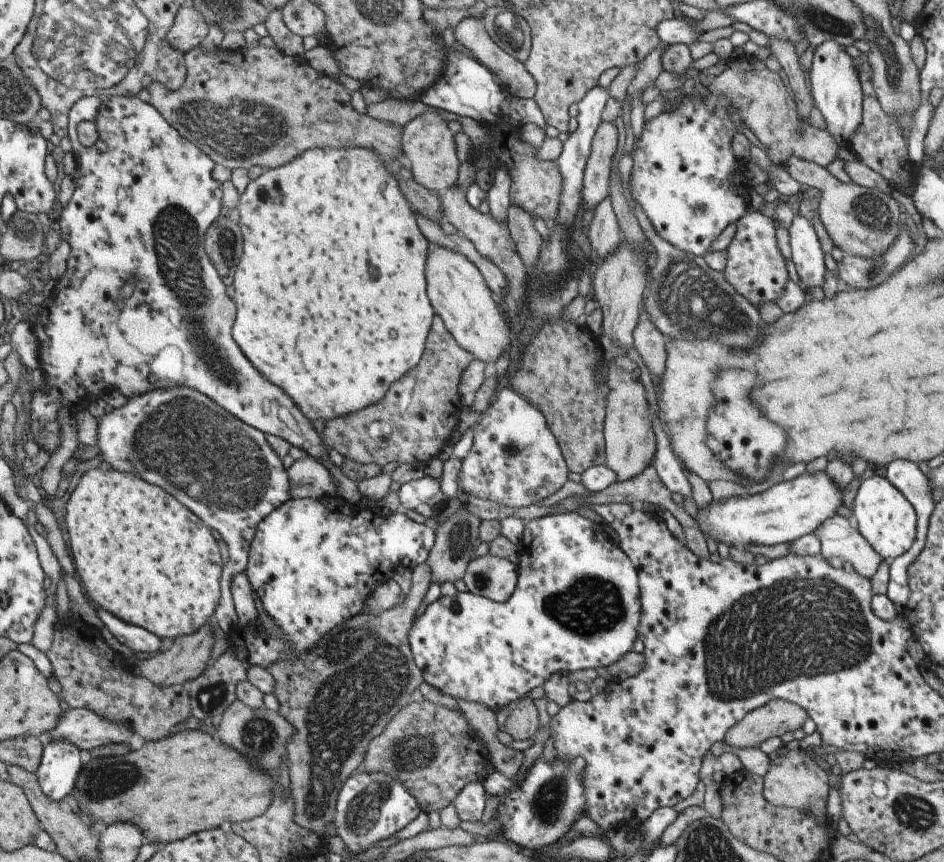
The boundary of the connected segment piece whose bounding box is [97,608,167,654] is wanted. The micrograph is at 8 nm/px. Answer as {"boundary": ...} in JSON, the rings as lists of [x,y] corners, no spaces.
{"boundary":[[[99,608],[97,615],[112,633],[112,636],[120,642],[126,644],[135,652],[144,652],[144,654],[154,654],[154,652],[162,651],[167,642],[159,639],[156,634],[148,632],[145,628],[129,624],[120,618],[116,618],[114,614],[108,613],[106,610]]]}

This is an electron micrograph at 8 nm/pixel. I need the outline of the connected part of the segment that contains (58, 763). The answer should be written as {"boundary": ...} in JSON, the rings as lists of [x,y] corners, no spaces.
{"boundary":[[[62,738],[45,741],[36,771],[42,792],[54,802],[63,800],[76,786],[85,761],[85,753],[70,741]]]}

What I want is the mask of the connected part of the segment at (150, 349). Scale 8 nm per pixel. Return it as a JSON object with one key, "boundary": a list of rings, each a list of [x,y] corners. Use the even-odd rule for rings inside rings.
{"boundary":[[[82,95],[78,102],[73,103],[69,112],[68,130],[65,132],[72,143],[72,151],[77,158],[77,166],[72,178],[75,182],[73,196],[70,201],[61,208],[61,214],[57,220],[56,227],[61,234],[61,238],[66,240],[70,245],[71,252],[67,260],[64,276],[55,281],[54,290],[37,314],[37,319],[33,325],[33,332],[39,342],[40,368],[44,373],[44,384],[40,388],[33,388],[28,399],[28,425],[26,434],[31,440],[37,442],[40,448],[47,453],[53,453],[59,445],[61,433],[58,423],[58,411],[63,408],[70,408],[72,412],[88,409],[90,400],[99,396],[104,390],[118,390],[120,394],[130,399],[135,396],[142,396],[151,390],[160,390],[167,388],[176,388],[176,386],[185,386],[197,390],[201,394],[208,396],[210,400],[216,402],[219,406],[230,412],[233,416],[245,424],[258,429],[265,435],[274,435],[280,437],[291,446],[304,450],[310,457],[315,458],[318,462],[330,460],[328,447],[323,442],[323,438],[314,430],[312,423],[294,404],[294,400],[276,384],[268,382],[244,356],[240,346],[236,344],[232,336],[232,327],[236,322],[236,304],[234,300],[226,294],[226,286],[212,264],[204,248],[205,234],[208,228],[212,226],[220,213],[223,212],[223,186],[220,181],[212,176],[212,169],[215,162],[194,146],[193,142],[188,142],[186,138],[180,136],[180,132],[172,128],[166,118],[154,108],[150,103],[142,101],[135,96],[110,96],[99,95],[89,96]],[[86,121],[94,121],[98,129],[98,140],[92,146],[83,146],[78,141],[78,133],[75,130],[76,124]]]}

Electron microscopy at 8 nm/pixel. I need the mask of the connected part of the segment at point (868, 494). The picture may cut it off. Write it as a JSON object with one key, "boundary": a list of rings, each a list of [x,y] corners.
{"boundary":[[[870,473],[860,483],[852,506],[858,530],[882,558],[896,558],[908,551],[917,537],[917,514],[912,503],[886,477]]]}

